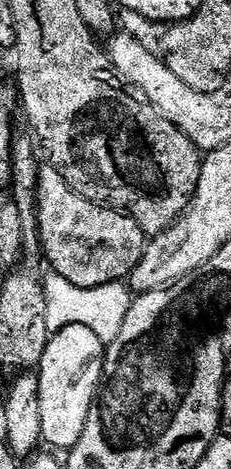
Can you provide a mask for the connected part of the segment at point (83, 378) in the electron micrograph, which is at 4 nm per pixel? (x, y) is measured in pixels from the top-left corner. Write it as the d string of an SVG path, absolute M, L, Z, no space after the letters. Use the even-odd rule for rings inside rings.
M70 325L63 331L51 334L50 344L37 368L40 389L40 421L42 437L54 447L69 449L80 441L84 421L88 421L90 408L102 386L102 367L106 364L107 344L84 325Z

